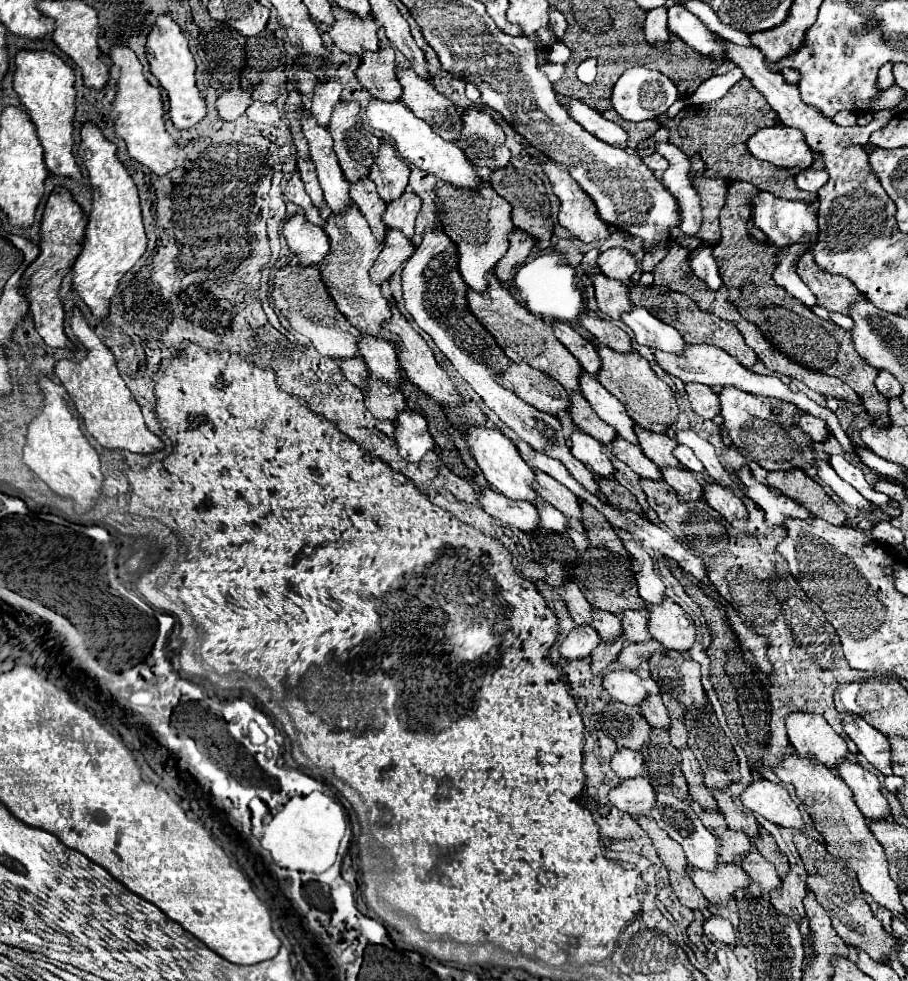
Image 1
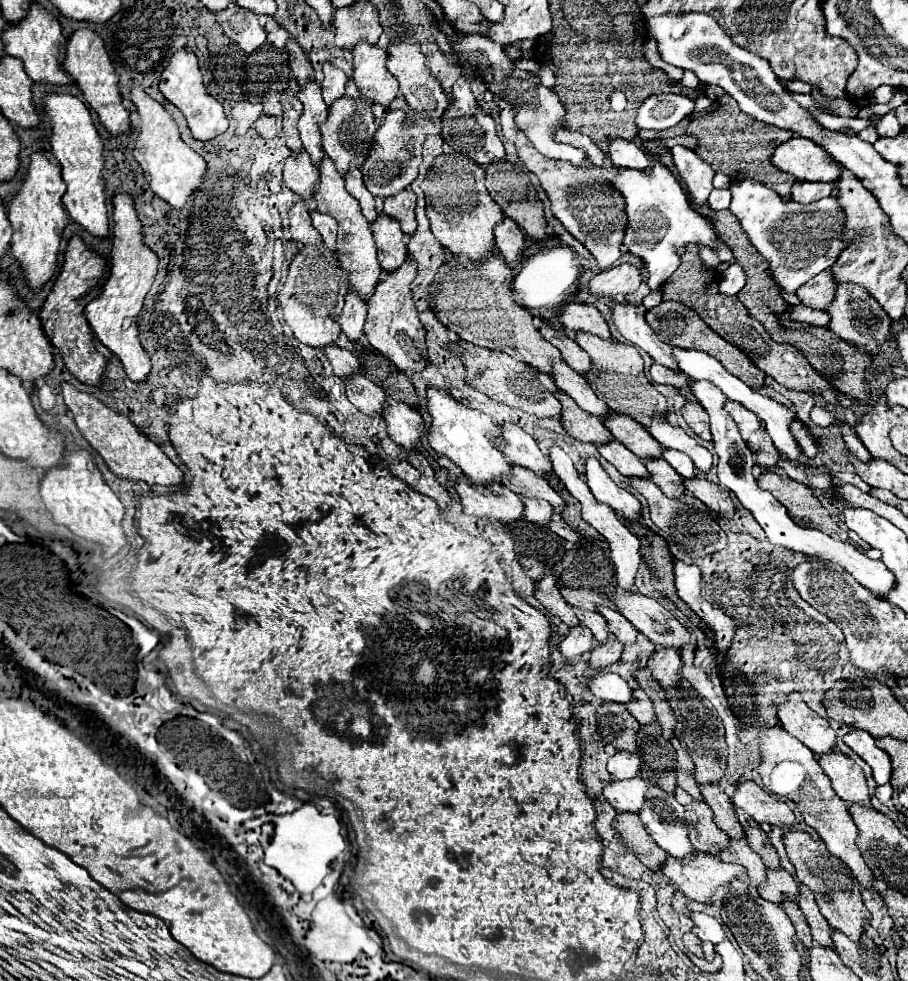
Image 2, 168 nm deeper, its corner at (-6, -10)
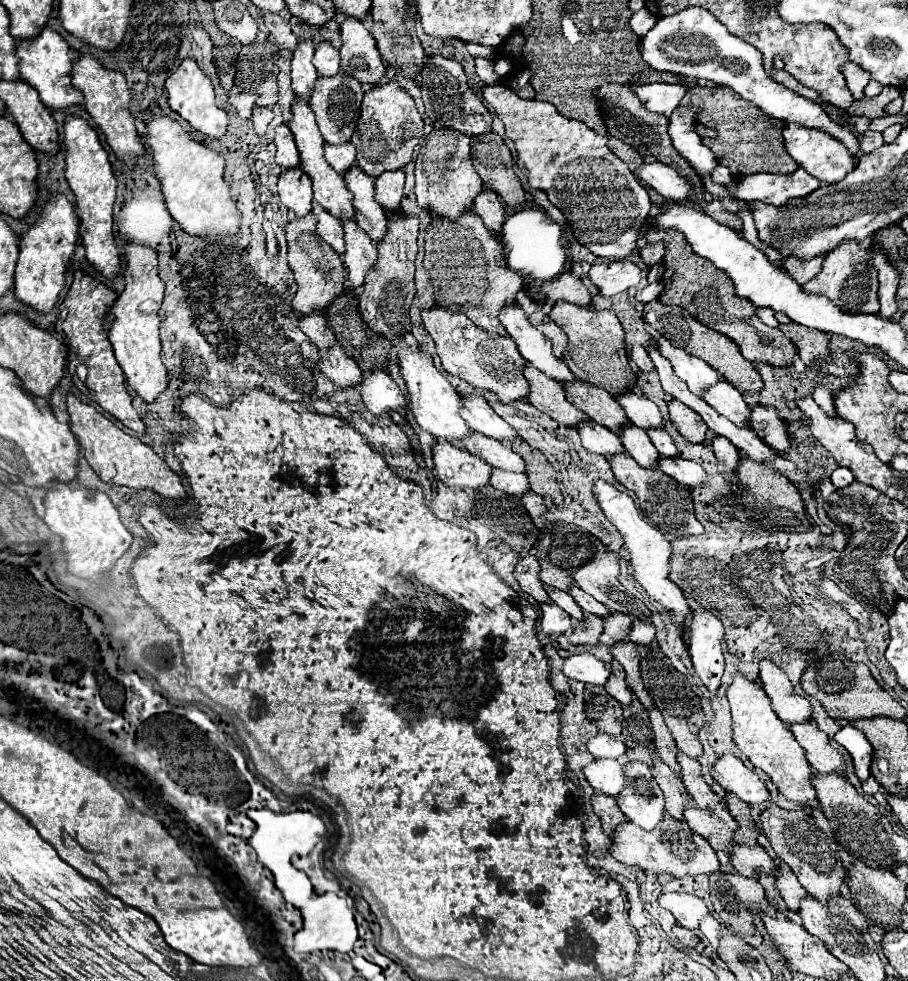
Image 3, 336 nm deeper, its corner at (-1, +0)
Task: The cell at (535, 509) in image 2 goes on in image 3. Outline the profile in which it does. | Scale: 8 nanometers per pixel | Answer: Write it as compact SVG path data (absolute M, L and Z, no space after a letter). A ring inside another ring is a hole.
M492 469L490 485L504 493L512 493L518 497L530 489L528 477L524 473L512 473L512 471L504 471L504 469Z

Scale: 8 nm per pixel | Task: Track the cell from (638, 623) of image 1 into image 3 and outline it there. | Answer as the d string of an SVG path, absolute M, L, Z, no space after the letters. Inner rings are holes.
M576 583L570 585L570 591L568 591L568 593L572 595L572 599L574 599L574 601L584 609L584 611L594 613L594 615L598 615L598 617L606 617L606 615L608 615L608 609L606 609L602 603L598 603L592 595L584 593Z

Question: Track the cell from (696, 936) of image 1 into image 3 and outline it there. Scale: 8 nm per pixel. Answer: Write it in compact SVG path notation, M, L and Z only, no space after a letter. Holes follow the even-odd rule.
M674 925L672 927L672 933L678 937L678 941L682 943L682 945L686 945L686 947L696 947L696 943L700 941L696 935L694 935L694 931L688 931L688 929L684 929L684 927L680 927L680 925Z

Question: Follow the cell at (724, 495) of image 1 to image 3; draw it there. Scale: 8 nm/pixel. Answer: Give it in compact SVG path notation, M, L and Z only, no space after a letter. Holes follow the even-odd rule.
M660 457L658 467L686 487L700 487L706 479L704 469L696 461L686 461L682 457Z

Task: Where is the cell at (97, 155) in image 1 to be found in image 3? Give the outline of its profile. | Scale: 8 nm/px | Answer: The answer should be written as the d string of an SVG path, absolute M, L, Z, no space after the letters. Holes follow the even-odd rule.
M126 245L126 289L116 299L112 313L116 321L110 325L110 341L114 345L114 355L126 375L130 389L138 393L146 403L154 403L160 393L168 387L168 369L162 363L162 341L160 341L160 315L158 309L164 299L164 283L158 277L156 251L142 245Z

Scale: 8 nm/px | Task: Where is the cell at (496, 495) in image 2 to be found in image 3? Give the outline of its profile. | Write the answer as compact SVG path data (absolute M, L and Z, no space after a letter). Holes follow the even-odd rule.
M448 441L434 443L432 459L438 479L456 491L482 489L490 479L492 467L484 459L468 453L466 449L454 447Z

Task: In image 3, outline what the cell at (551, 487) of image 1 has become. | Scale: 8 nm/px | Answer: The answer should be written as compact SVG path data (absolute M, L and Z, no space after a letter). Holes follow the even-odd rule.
M472 431L468 437L462 439L462 445L470 451L480 455L490 467L498 467L498 469L506 469L506 471L516 471L516 473L524 473L526 465L522 461L520 455L516 455L508 445L484 437L482 433Z

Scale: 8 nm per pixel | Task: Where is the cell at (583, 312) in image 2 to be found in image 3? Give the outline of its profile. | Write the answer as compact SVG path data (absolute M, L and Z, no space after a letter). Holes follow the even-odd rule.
M570 271L560 273L560 277L542 283L542 291L550 301L570 301L574 305L586 307L590 305L590 293L584 287L582 279L572 275Z

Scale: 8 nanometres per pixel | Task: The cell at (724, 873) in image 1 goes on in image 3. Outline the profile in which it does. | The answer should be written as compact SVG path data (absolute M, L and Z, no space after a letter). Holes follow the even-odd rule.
M668 813L664 815L664 821L652 829L640 829L636 823L626 821L620 823L612 837L610 837L610 855L624 863L624 865L634 865L640 867L642 871L652 871L652 873L670 873L674 877L684 877L684 875L700 875L700 873L714 873L718 871L718 857L716 851L710 847L710 843L692 833L692 829L686 825L686 821L678 821L670 817Z

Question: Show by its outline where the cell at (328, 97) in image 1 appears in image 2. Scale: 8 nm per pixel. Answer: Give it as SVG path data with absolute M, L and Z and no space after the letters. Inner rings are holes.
M325 63L323 65L323 83L321 83L321 89L323 89L323 99L327 103L327 107L333 105L333 101L341 99L345 95L345 83L347 83L347 77L341 69Z

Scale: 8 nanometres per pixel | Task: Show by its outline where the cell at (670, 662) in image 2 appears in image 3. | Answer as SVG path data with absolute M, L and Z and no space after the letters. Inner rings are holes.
M634 619L630 625L630 641L636 645L652 645L654 641L654 627L650 621L642 621L642 619Z

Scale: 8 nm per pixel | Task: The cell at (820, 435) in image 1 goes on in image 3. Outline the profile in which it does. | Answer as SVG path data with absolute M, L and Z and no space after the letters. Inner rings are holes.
M754 405L750 407L750 429L754 433L758 433L758 437L766 443L772 445L772 449L776 449L778 453L784 453L790 449L790 437L786 431L786 423L778 417L778 411L772 407L762 407L762 405Z

